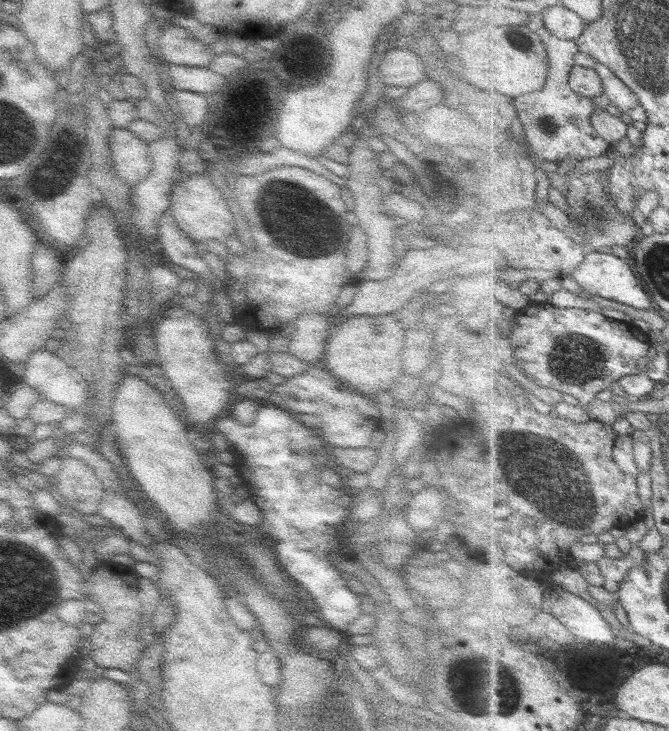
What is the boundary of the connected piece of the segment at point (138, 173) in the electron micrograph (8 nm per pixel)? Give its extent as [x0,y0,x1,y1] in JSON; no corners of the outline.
[109,127,152,188]

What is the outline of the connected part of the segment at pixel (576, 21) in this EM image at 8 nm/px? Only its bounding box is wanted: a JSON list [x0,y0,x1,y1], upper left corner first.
[542,4,588,41]

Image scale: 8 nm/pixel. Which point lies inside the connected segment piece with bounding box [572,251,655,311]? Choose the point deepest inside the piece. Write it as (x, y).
(603, 274)

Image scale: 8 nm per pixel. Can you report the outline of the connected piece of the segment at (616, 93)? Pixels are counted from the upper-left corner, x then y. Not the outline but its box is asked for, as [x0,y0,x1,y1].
[596,62,641,114]

